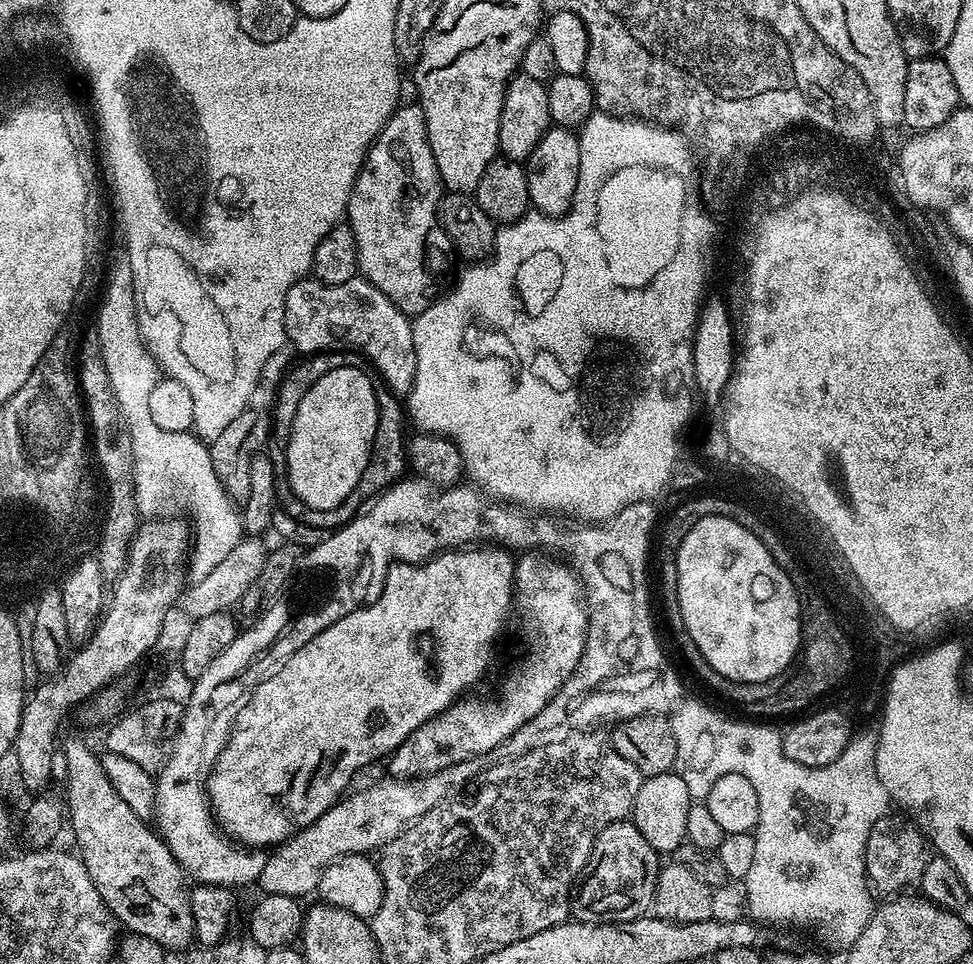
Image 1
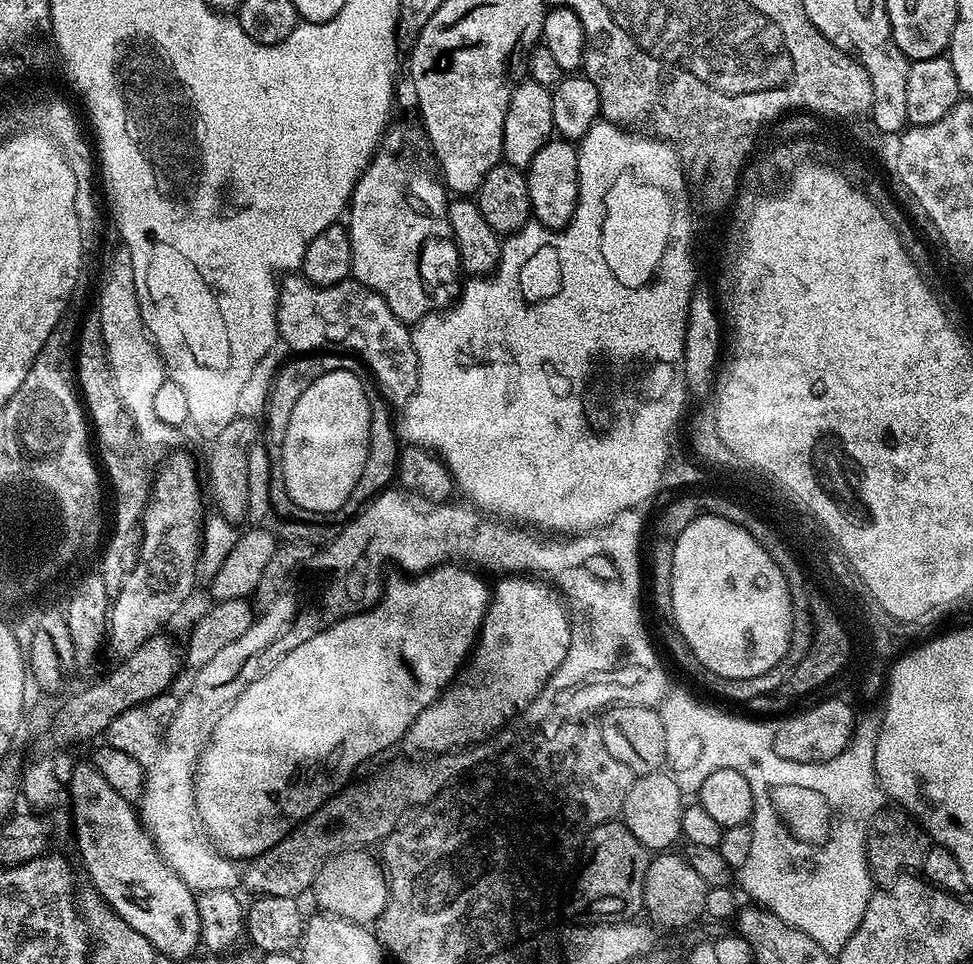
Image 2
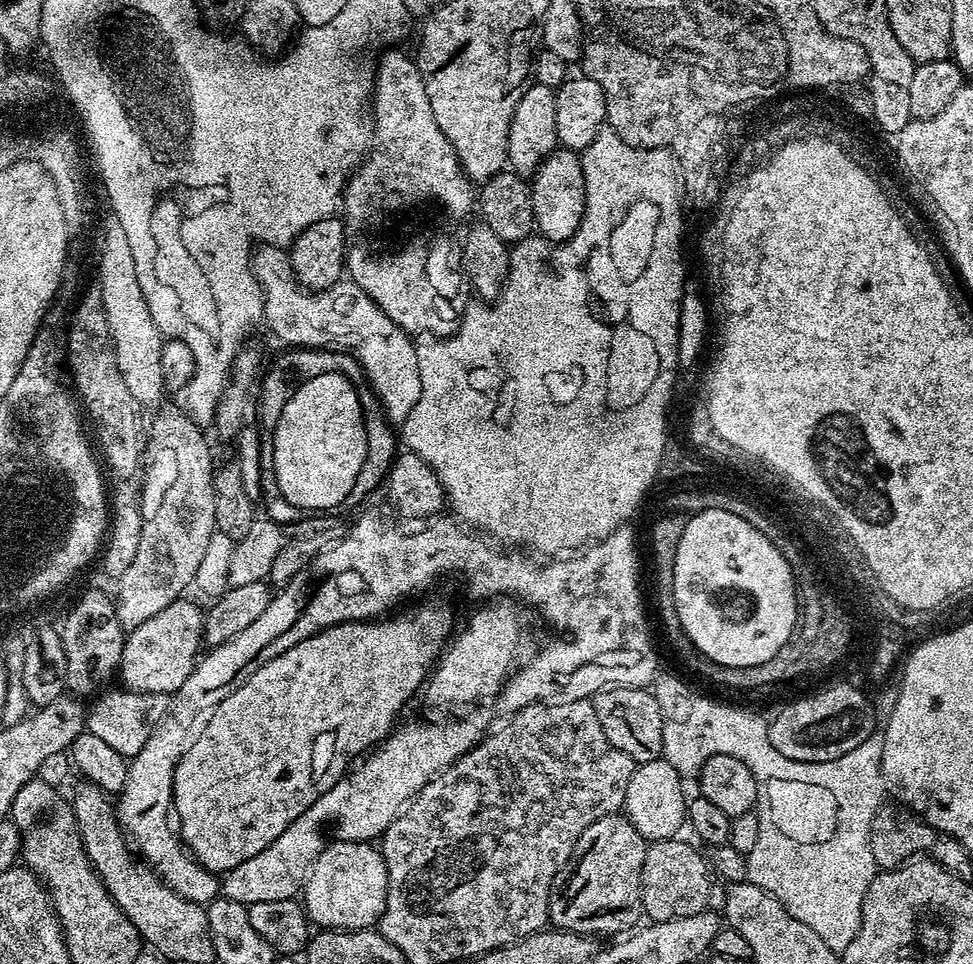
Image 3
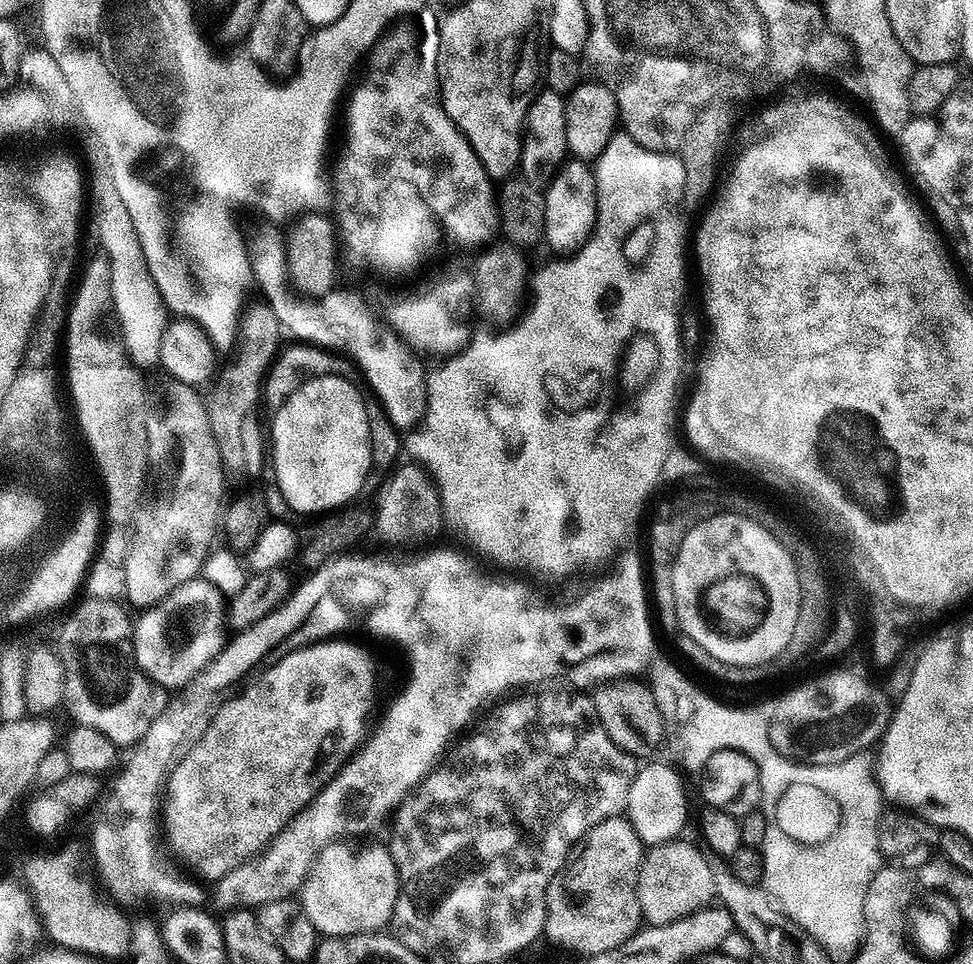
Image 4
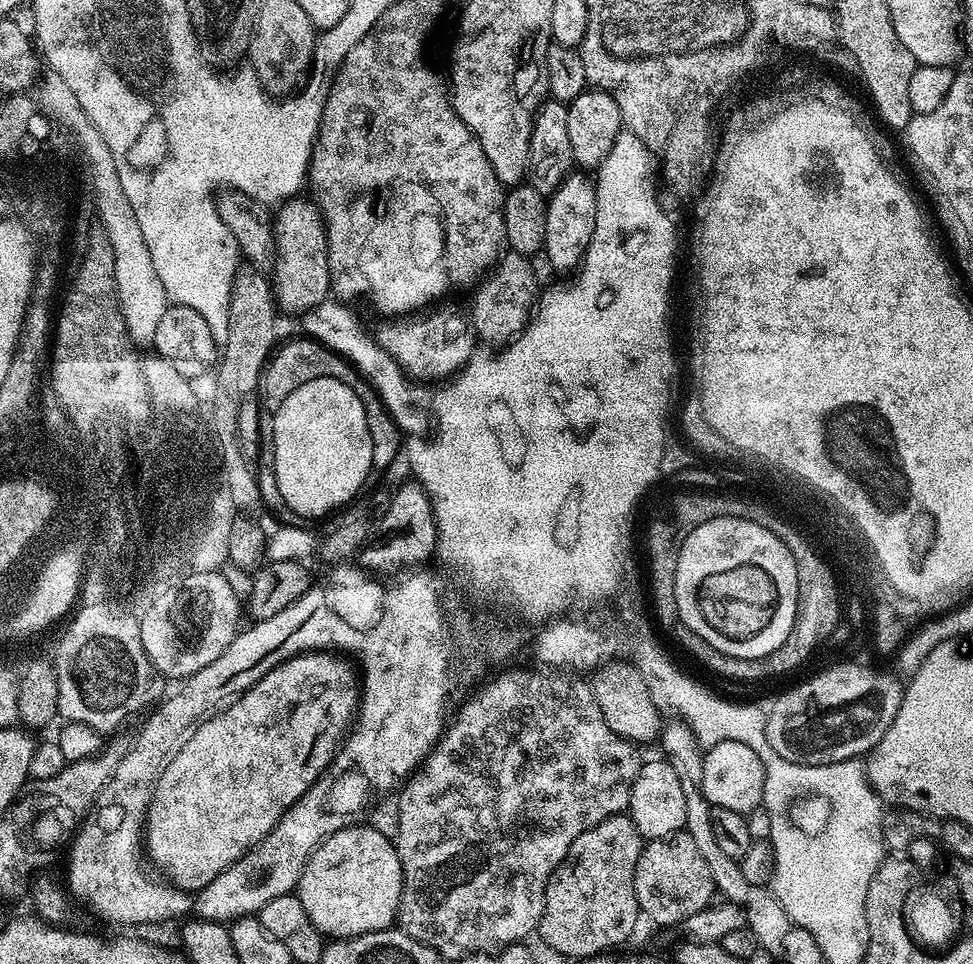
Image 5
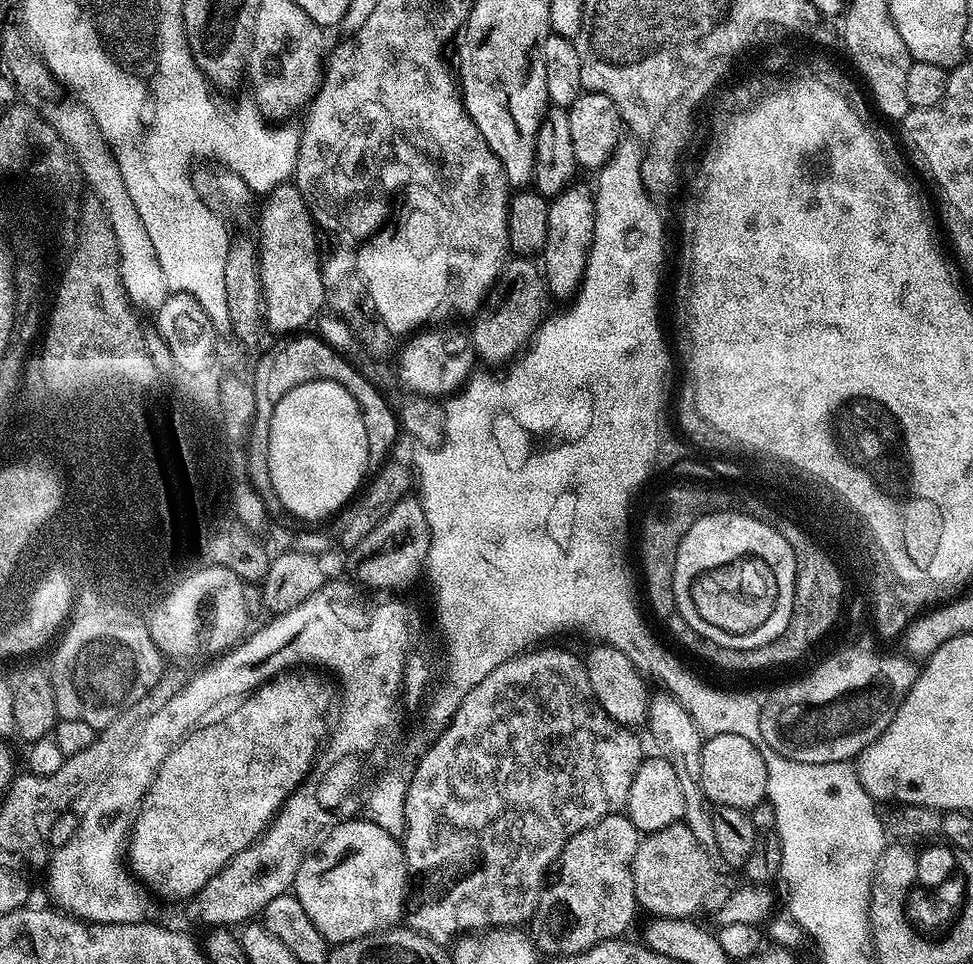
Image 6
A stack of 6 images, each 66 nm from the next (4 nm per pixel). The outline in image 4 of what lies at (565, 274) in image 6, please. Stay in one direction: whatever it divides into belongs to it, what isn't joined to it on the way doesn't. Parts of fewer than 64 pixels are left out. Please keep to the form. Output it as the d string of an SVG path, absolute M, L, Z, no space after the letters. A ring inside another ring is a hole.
M569 158L548 182L544 192L545 232L543 243L556 252L575 253L588 241L596 224L596 177L585 161Z

